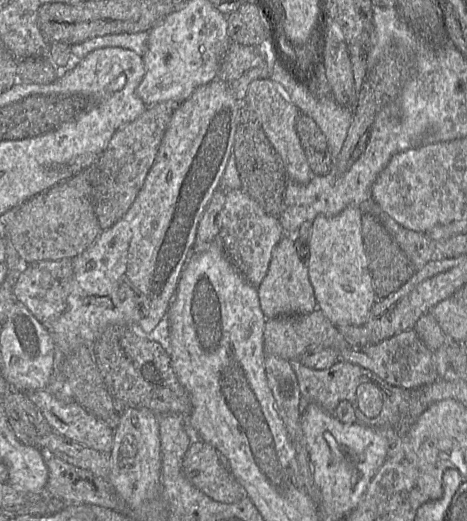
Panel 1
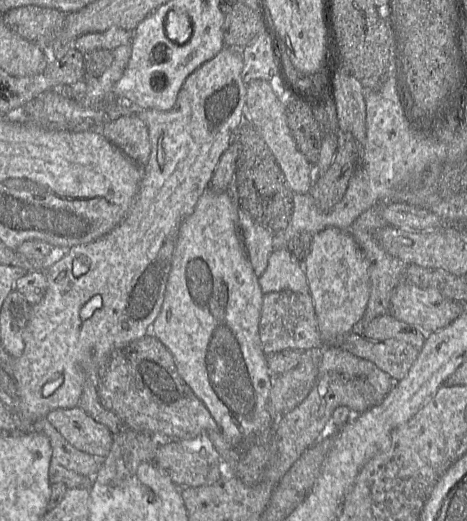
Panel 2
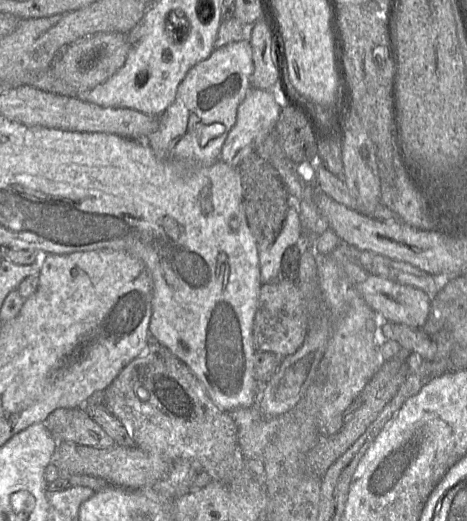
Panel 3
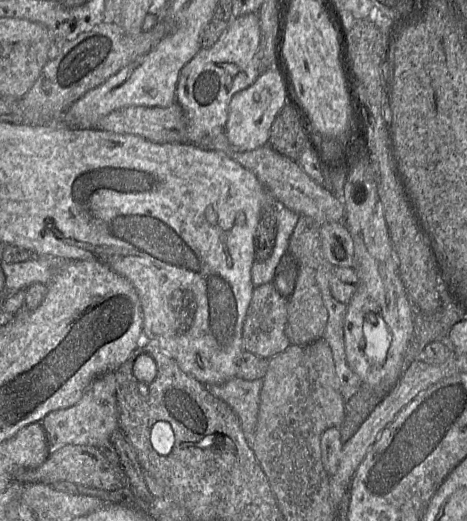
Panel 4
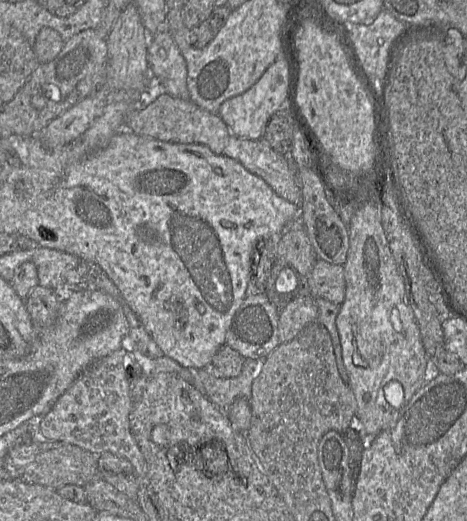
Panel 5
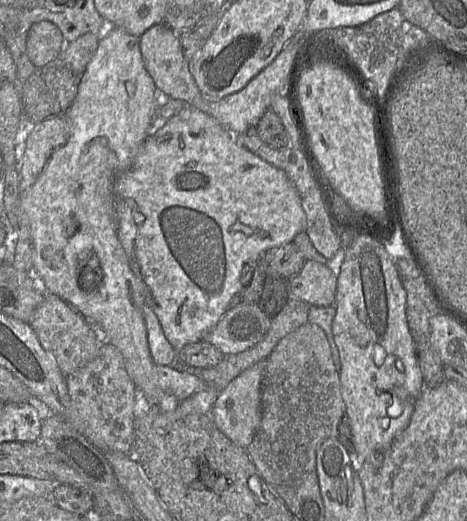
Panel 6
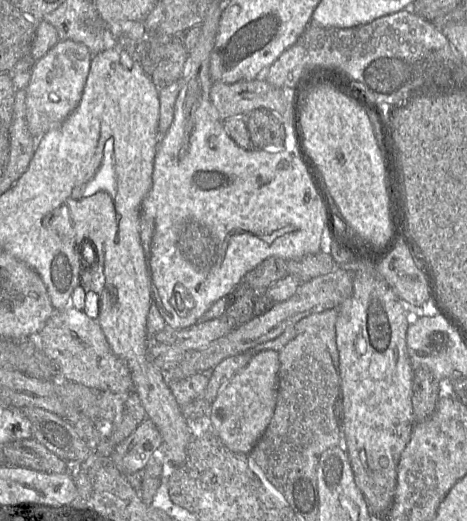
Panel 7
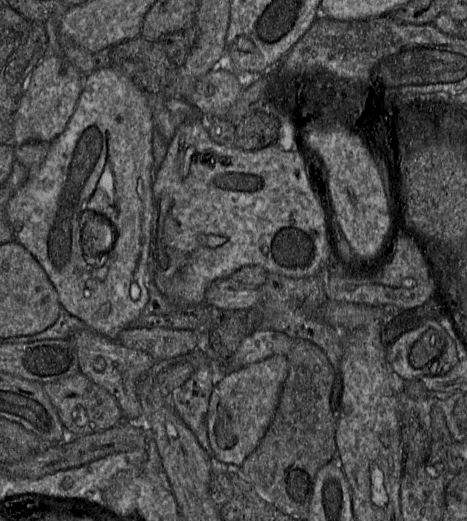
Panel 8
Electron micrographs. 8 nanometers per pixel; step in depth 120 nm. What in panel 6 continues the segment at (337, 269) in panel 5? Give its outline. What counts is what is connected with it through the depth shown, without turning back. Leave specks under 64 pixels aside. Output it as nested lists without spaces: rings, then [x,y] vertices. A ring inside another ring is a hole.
[[[306,260],[299,273],[288,278],[289,299],[298,299],[311,306],[327,307],[335,305],[337,276],[323,263]]]

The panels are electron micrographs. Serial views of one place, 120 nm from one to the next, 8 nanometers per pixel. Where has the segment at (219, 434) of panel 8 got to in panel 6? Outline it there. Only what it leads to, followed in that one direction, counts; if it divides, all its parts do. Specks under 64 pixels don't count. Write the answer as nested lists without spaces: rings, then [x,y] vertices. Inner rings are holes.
[[[266,360],[260,361],[240,373],[219,392],[211,410],[216,427],[241,448],[248,448],[261,423],[261,380],[266,364]]]

